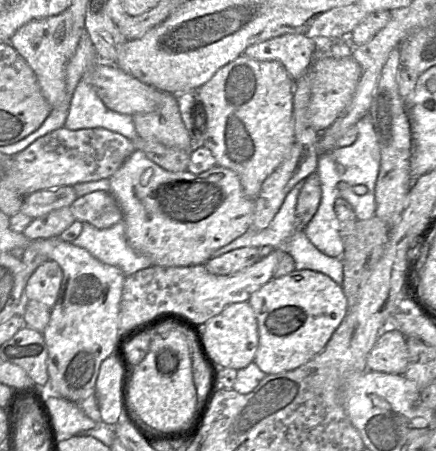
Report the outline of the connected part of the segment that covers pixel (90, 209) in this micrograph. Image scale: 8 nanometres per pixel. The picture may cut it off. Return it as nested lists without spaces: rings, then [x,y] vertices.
[[[94,191],[77,198],[70,205],[76,220],[88,222],[99,229],[106,229],[123,221],[123,211],[107,191]]]

